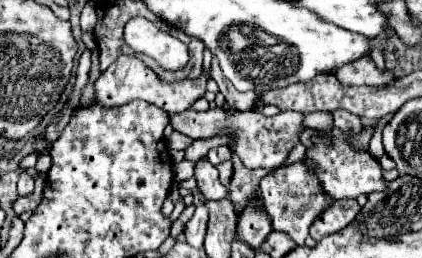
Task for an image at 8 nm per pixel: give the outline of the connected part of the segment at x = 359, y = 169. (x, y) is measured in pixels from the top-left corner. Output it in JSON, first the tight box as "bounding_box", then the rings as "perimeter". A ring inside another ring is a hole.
{"bounding_box":[306,110,388,200],"perimeter":[[[336,110],[334,114],[334,146],[314,146],[306,152],[306,162],[310,166],[316,168],[316,174],[322,182],[322,188],[326,194],[330,194],[332,198],[340,200],[340,198],[358,198],[360,194],[370,194],[370,192],[384,192],[388,182],[384,180],[384,170],[380,166],[380,162],[376,158],[372,158],[368,152],[356,150],[350,142],[350,136],[358,134],[358,128],[354,126],[362,126],[360,118],[346,112],[346,110]]]}

